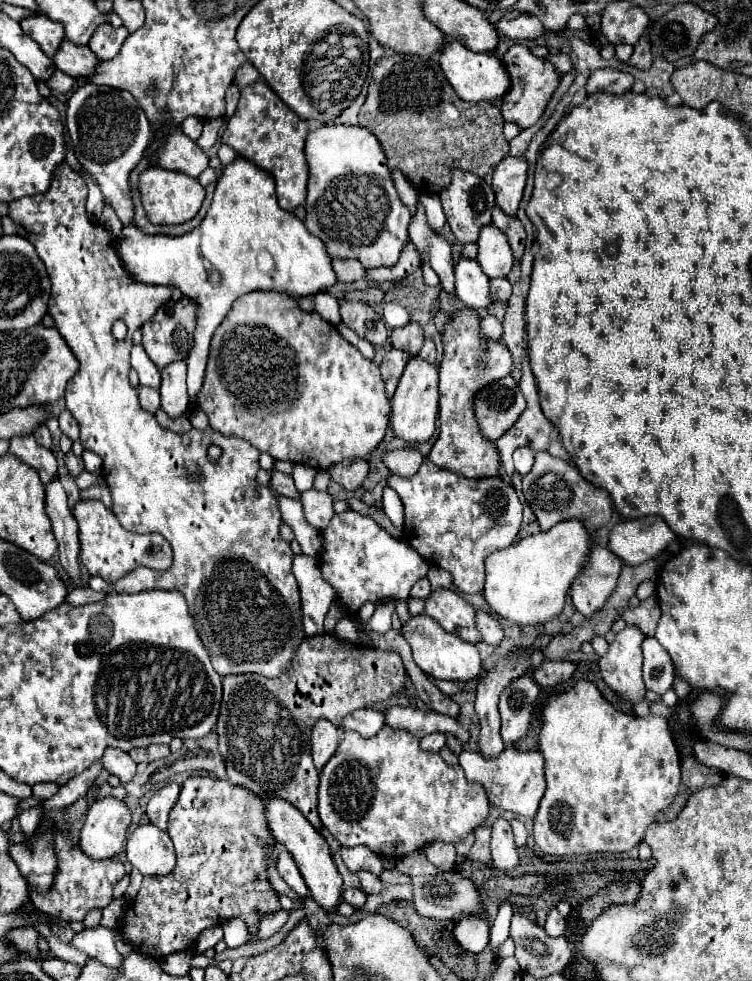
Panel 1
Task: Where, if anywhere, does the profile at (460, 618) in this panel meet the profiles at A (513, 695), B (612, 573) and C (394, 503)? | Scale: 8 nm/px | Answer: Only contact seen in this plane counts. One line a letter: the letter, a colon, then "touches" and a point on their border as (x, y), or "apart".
A: apart
B: apart
C: apart

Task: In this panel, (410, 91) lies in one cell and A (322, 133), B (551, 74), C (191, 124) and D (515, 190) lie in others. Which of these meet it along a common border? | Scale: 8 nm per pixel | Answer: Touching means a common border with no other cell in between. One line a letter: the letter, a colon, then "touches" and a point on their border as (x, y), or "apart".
A: touches (379, 143)
B: touches (502, 114)
C: apart
D: touches (502, 159)

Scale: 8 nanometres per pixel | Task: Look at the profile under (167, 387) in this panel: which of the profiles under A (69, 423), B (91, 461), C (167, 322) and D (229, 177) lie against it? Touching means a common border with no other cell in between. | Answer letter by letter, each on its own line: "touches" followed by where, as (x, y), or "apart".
A: apart
B: apart
C: touches (172, 362)
D: touches (186, 383)

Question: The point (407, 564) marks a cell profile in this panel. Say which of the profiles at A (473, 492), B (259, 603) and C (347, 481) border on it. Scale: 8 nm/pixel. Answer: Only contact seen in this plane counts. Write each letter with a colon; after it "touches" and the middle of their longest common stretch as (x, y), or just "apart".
A: touches (417, 552)
B: apart
C: apart

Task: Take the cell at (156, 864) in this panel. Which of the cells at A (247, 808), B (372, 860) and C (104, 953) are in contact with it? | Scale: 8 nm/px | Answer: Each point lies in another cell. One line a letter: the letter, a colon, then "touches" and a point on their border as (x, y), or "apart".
A: touches (175, 859)
B: apart
C: apart

